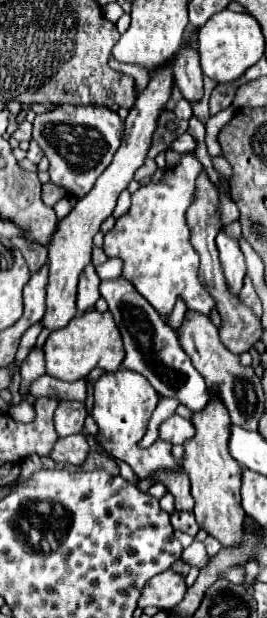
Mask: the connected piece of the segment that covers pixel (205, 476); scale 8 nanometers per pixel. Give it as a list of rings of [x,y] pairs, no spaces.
[[[213,394],[209,406],[197,414],[193,414],[193,426],[197,430],[195,438],[185,442],[185,458],[183,470],[191,482],[191,494],[195,498],[195,518],[199,526],[213,538],[221,542],[221,546],[235,546],[243,540],[243,524],[245,524],[245,510],[241,508],[241,472],[243,468],[229,456],[229,414],[221,400]]]

